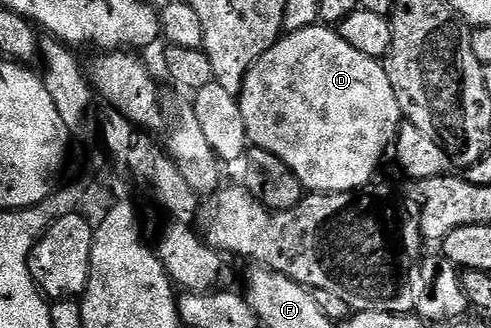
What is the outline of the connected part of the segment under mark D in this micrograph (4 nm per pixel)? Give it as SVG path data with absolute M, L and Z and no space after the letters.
M316 24L298 30L292 34L284 33L279 41L265 52L251 66L251 71L243 80L243 90L237 95L241 116L245 120L245 132L248 143L259 150L264 150L267 154L272 154L272 159L278 160L282 165L288 166L297 176L297 180L303 185L304 191L316 194L336 194L337 192L349 192L350 190L362 190L372 181L375 169L379 166L379 161L383 158L383 153L392 149L393 143L401 129L401 115L397 96L393 92L393 84L389 84L386 65L378 58L365 56L365 52L357 52L350 44L345 44L345 40L340 36L338 29L327 24Z

